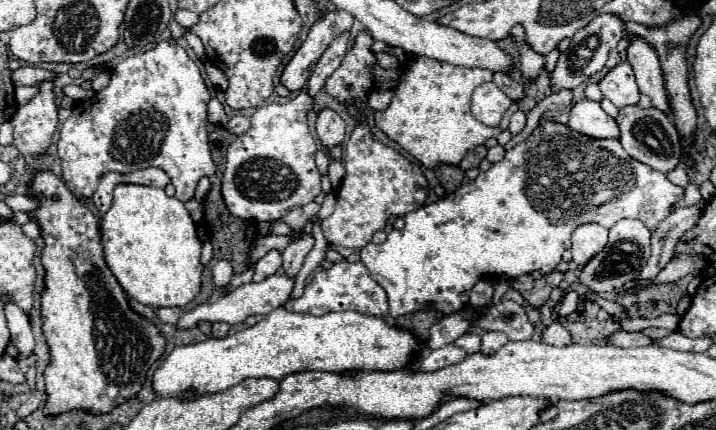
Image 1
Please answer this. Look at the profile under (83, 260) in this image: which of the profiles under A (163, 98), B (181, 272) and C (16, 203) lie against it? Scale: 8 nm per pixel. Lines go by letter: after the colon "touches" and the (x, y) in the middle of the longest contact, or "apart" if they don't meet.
A: touches (70, 190)
B: touches (108, 265)
C: touches (39, 202)

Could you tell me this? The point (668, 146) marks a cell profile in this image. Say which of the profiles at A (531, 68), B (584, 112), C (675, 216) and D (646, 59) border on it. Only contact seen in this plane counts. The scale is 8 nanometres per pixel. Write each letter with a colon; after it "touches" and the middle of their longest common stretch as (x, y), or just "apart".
A: apart
B: touches (618, 128)
C: apart
D: touches (662, 111)

